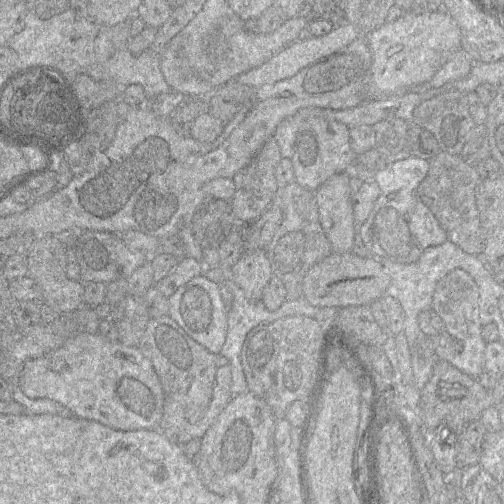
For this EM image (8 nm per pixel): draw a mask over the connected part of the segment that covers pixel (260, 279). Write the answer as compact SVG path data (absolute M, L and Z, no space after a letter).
M264 249L246 250L230 268L233 280L250 300L260 300L272 278L270 261Z

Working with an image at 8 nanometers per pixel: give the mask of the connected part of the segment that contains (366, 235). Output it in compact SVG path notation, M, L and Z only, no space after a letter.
M410 156L375 172L381 194L367 219L358 225L358 234L373 254L400 263L415 263L428 247L446 242L447 234L430 209L416 196L416 190L429 171L429 161Z

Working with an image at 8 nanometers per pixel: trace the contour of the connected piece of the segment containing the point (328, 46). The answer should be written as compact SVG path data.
M345 23L335 26L332 31L324 36L312 37L303 41L296 40L262 65L239 75L237 81L249 87L261 87L291 78L304 67L320 58L333 54L361 36L363 35L356 26Z

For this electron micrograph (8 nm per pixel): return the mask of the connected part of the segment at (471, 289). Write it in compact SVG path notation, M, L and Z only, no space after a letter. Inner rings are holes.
M454 269L441 278L435 288L432 309L443 320L445 329L433 339L438 360L450 363L465 374L477 378L485 371L485 348L487 343L481 335L479 317L479 291L473 278L462 269ZM453 338L462 342L462 352L453 352Z

